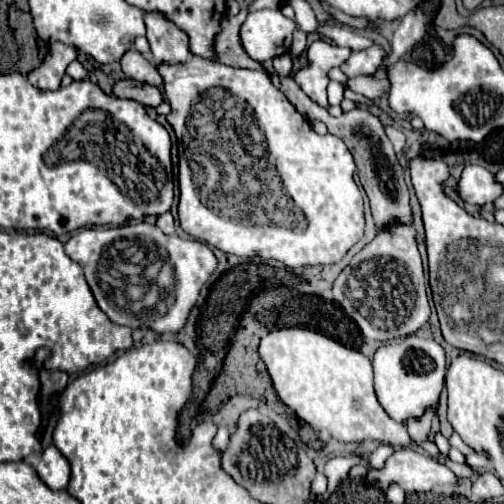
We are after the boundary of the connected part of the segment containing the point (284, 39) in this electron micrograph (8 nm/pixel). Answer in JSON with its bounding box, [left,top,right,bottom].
[239,10,295,62]

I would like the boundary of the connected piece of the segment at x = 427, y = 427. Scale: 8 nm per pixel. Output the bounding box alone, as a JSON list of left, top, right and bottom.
[407,412,433,442]

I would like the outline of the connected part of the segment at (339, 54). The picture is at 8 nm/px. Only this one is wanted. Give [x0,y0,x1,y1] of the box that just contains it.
[293,40,351,108]

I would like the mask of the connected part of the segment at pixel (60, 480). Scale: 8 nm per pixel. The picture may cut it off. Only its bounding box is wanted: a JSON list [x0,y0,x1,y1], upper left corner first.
[37,446,69,490]

